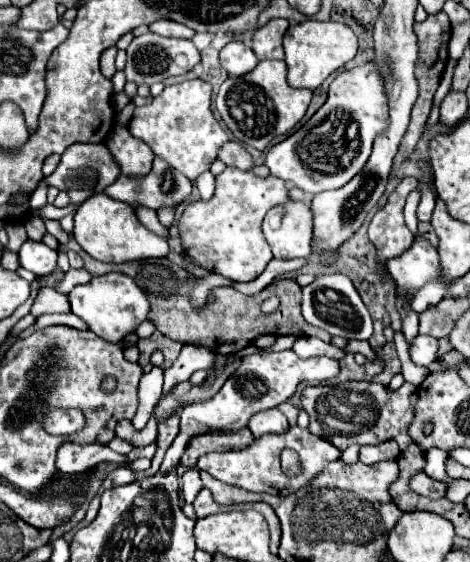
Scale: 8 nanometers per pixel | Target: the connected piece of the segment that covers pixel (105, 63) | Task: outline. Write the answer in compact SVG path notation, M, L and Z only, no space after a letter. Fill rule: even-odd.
M107 48L103 54L101 54L101 72L105 78L111 78L117 68L115 68L115 56L117 56L117 48Z

